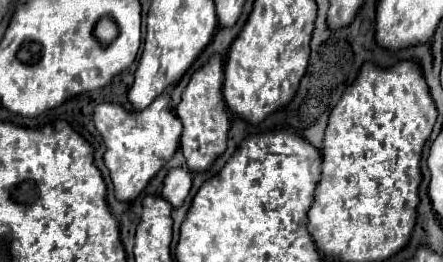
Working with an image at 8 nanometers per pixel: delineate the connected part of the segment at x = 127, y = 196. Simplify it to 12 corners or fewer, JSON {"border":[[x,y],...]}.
{"border":[[171,97],[99,103],[115,197],[135,201],[179,149]]}

